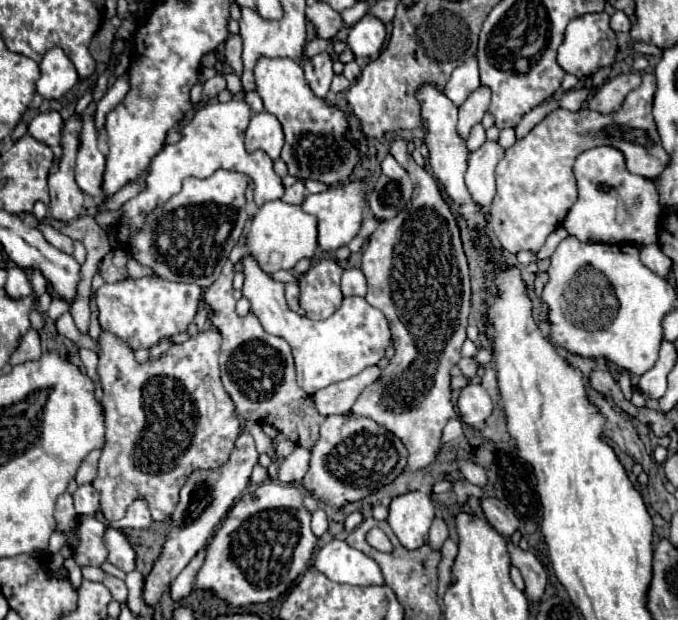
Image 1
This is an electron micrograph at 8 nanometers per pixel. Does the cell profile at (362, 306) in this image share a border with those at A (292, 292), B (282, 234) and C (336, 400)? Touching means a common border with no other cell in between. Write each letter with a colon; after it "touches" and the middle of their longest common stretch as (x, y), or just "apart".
A: touches (286, 301)
B: touches (257, 261)
C: touches (344, 379)

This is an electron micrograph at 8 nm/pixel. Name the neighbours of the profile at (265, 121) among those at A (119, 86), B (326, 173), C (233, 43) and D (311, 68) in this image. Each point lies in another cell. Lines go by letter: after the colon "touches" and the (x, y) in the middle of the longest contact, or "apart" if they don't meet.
A: apart
B: touches (280, 126)
C: apart
D: apart

